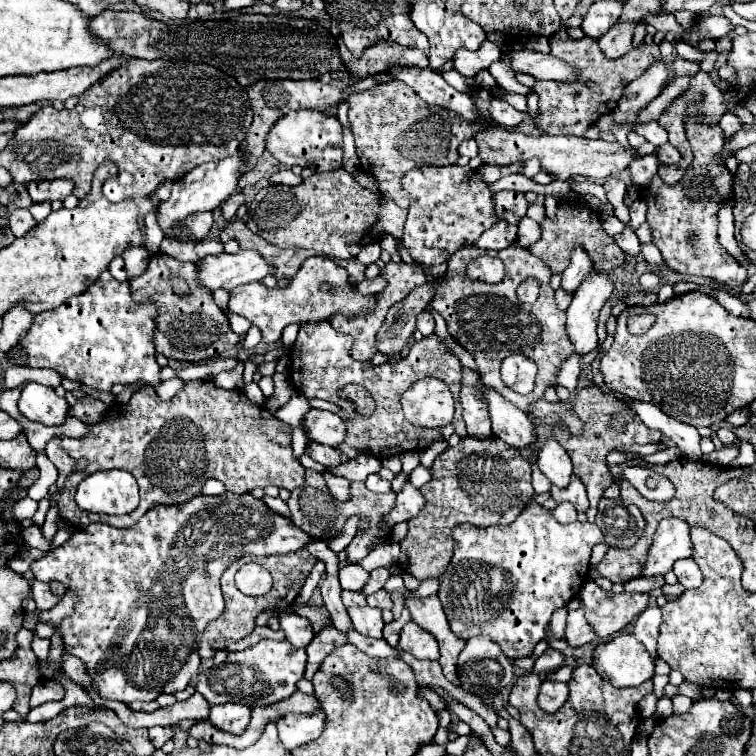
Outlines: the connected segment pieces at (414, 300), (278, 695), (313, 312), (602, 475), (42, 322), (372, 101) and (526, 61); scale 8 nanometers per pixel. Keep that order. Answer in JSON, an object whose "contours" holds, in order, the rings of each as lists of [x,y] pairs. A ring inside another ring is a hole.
{"contours":[[[[437,282],[433,286],[423,284],[423,286],[415,288],[403,302],[397,302],[395,306],[391,306],[391,310],[377,334],[379,352],[397,354],[397,352],[405,350],[405,346],[415,330],[415,318],[431,302],[435,288],[437,288]]],[[[261,640],[241,652],[231,652],[221,666],[205,670],[195,690],[207,698],[209,704],[243,702],[243,706],[269,706],[283,698],[289,698],[297,690],[297,682],[305,674],[305,650],[293,650],[287,640]]],[[[311,256],[307,258],[295,278],[289,282],[287,288],[265,288],[261,282],[243,284],[233,290],[229,298],[229,310],[251,320],[263,332],[265,342],[277,342],[285,326],[297,322],[311,322],[311,320],[329,320],[335,312],[343,312],[347,316],[363,314],[375,306],[375,296],[361,296],[355,286],[349,284],[349,274],[343,266],[335,264],[327,256]],[[321,284],[327,284],[327,292],[321,290]]],[[[587,386],[587,388],[581,388],[573,402],[571,402],[573,410],[577,412],[577,416],[585,422],[585,432],[583,436],[569,436],[569,434],[563,434],[561,430],[555,432],[555,440],[559,440],[565,448],[567,444],[567,454],[571,456],[573,460],[573,474],[579,476],[587,488],[587,496],[591,500],[591,508],[587,510],[586,514],[589,522],[595,520],[597,512],[595,512],[595,506],[599,502],[599,498],[603,496],[603,490],[611,484],[611,474],[607,472],[607,462],[605,462],[605,456],[607,452],[613,448],[613,446],[620,445],[644,445],[644,444],[657,444],[661,442],[661,434],[657,430],[651,430],[647,426],[643,426],[643,422],[637,418],[637,414],[627,406],[623,404],[617,396],[613,394],[605,394],[601,392],[597,386]]],[[[105,270],[87,294],[67,298],[63,306],[35,316],[31,330],[21,340],[21,346],[27,350],[27,366],[51,368],[63,378],[111,392],[113,384],[145,380],[149,386],[157,386],[161,382],[161,368],[155,362],[153,330],[155,306],[149,302],[137,308],[131,298],[129,282],[115,282],[115,278]]],[[[399,80],[353,94],[349,96],[349,104],[349,122],[355,136],[359,170],[373,174],[379,192],[385,198],[393,198],[399,208],[409,206],[407,194],[401,190],[401,178],[405,172],[417,166],[457,164],[457,158],[451,156],[457,156],[459,144],[475,134],[475,122],[467,124],[451,110],[427,106],[427,102]]],[[[513,50],[507,54],[511,56],[511,68],[513,72],[531,74],[535,80],[559,80],[559,82],[571,82],[575,80],[575,70],[567,66],[563,60],[551,56],[551,54],[539,54],[531,50]]]]}

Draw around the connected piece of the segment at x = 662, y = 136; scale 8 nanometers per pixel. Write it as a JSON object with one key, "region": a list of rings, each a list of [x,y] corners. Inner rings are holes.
{"region":[[[655,120],[645,122],[645,124],[635,124],[633,130],[635,130],[637,134],[641,134],[647,142],[655,144],[655,146],[663,146],[663,144],[667,142],[667,132],[665,132]]]}

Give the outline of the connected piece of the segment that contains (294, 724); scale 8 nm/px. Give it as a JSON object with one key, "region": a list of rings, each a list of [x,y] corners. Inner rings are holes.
{"region":[[[317,710],[313,716],[287,714],[283,720],[277,722],[279,740],[283,742],[283,746],[289,752],[303,746],[305,742],[319,738],[319,734],[323,732],[323,726],[325,726],[325,712],[323,710]]]}

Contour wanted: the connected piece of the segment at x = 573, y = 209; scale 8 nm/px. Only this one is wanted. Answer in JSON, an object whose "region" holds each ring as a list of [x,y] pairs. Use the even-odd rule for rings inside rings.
{"region":[[[577,198],[559,202],[555,220],[545,218],[541,222],[541,240],[531,244],[527,250],[531,250],[531,254],[535,254],[537,258],[543,258],[543,262],[547,264],[551,274],[563,274],[563,270],[569,266],[571,246],[583,246],[583,250],[587,250],[589,258],[593,260],[595,270],[611,272],[625,261],[625,253],[613,242],[613,238],[603,230],[599,212],[593,210],[589,204],[585,204],[583,200],[577,200]]]}

